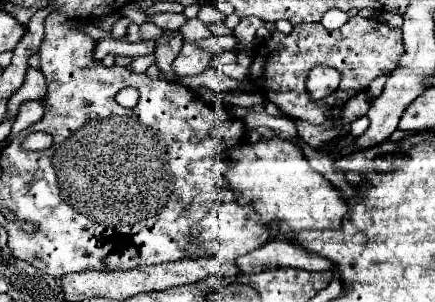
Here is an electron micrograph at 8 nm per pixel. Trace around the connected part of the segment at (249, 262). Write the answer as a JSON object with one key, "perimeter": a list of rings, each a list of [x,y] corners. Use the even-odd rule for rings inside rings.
{"perimeter":[[[274,238],[266,242],[266,246],[260,246],[248,252],[246,256],[236,258],[236,266],[240,274],[254,274],[276,266],[292,266],[292,268],[304,268],[316,272],[316,270],[328,270],[334,264],[322,256],[304,252],[288,238]]]}

